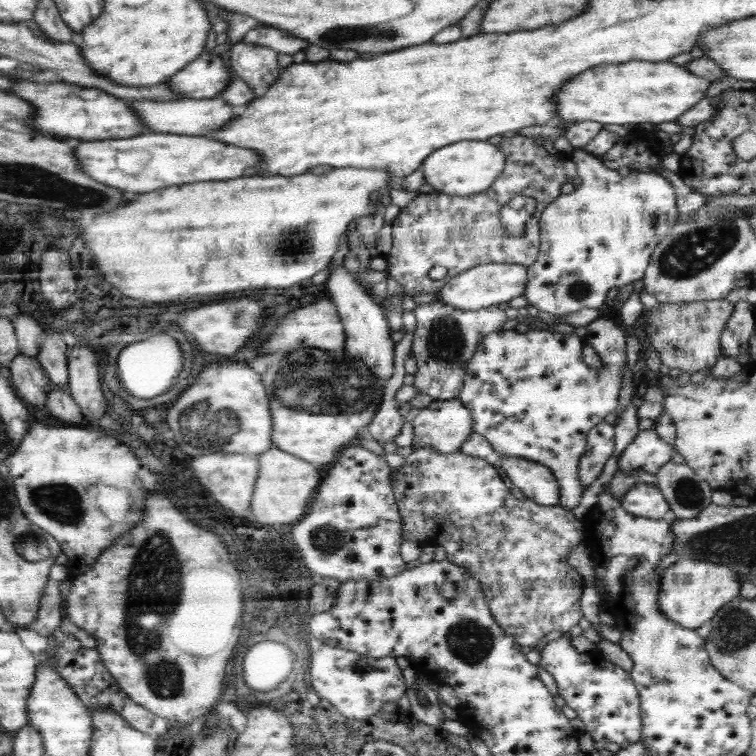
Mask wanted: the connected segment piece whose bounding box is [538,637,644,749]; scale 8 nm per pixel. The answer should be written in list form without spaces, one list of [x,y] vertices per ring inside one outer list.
[[[563,637],[552,640],[540,650],[538,663],[542,665],[546,672],[552,674],[557,683],[560,696],[566,701],[565,706],[577,712],[582,724],[584,724],[584,731],[588,732],[595,742],[616,742],[623,749],[637,743],[644,737],[644,717],[641,713],[641,700],[636,682],[630,676],[630,672],[626,672],[624,668],[620,668],[617,664],[601,657],[597,650],[586,653],[577,652],[573,648],[572,640]]]

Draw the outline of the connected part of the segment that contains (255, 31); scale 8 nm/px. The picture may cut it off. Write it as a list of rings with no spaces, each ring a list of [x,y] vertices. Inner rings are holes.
[[[272,26],[253,28],[241,40],[247,43],[268,46],[268,48],[276,49],[278,52],[282,52],[282,54],[292,55],[296,54],[296,52],[305,52],[310,43],[305,38],[288,35],[286,31],[275,29]]]

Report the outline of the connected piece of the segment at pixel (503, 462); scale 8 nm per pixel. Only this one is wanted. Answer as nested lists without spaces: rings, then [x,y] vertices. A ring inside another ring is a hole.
[[[498,453],[498,458],[498,466],[526,498],[541,505],[552,506],[561,502],[561,488],[551,468],[534,460],[504,453]]]

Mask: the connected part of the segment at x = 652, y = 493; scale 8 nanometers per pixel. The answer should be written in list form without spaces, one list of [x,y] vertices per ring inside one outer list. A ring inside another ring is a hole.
[[[639,480],[621,499],[621,504],[636,516],[666,518],[670,515],[669,503],[656,484]]]

